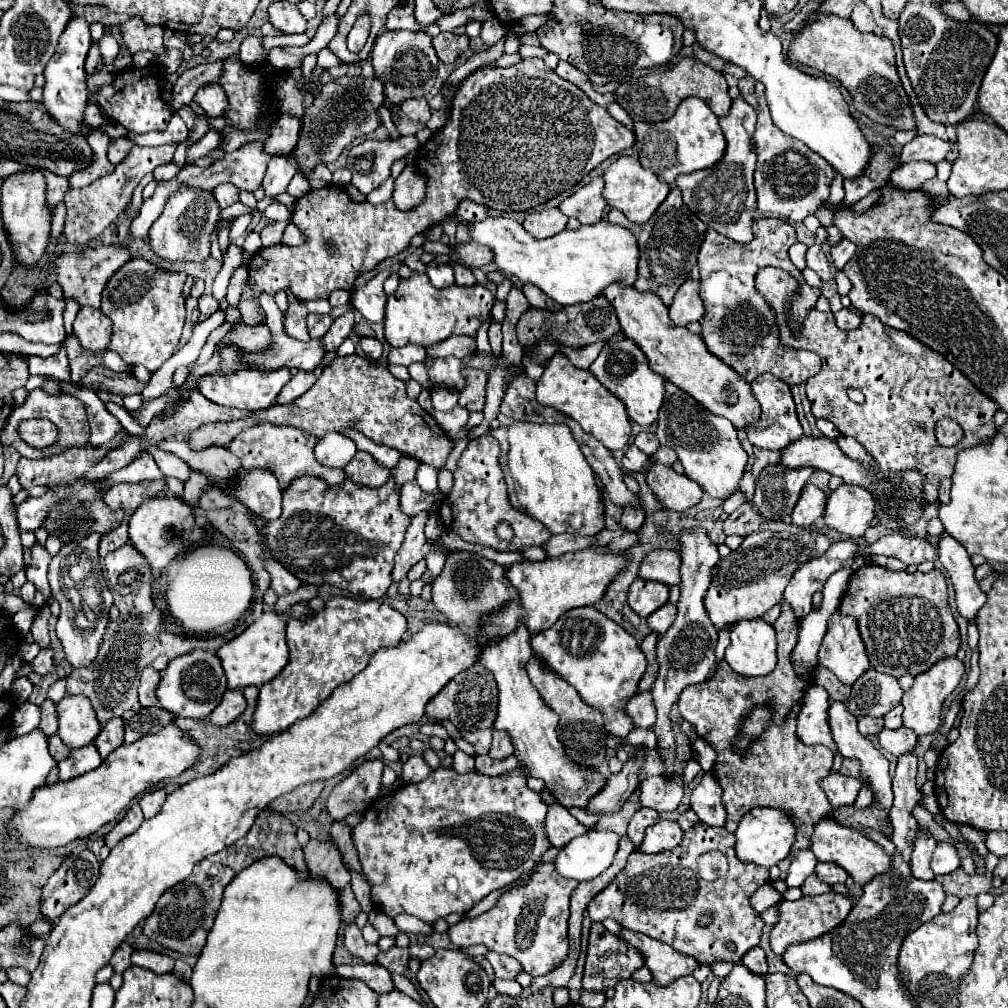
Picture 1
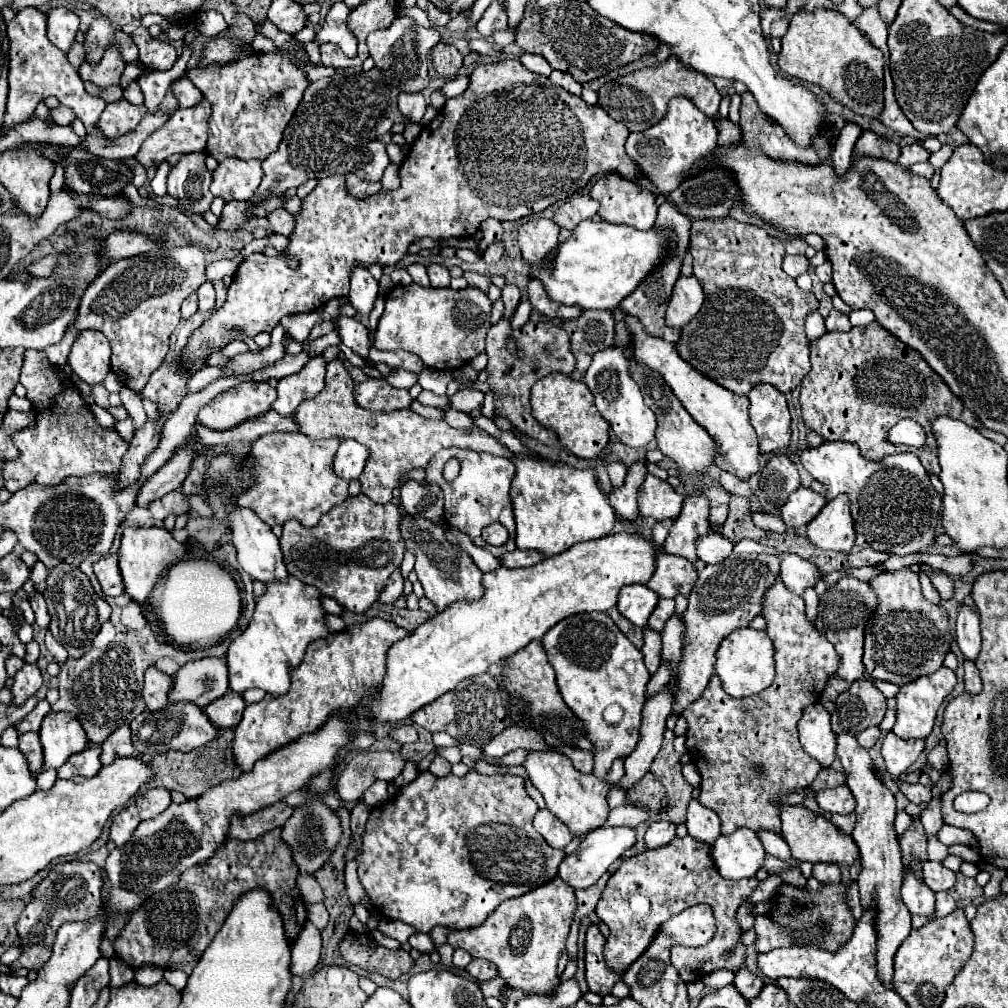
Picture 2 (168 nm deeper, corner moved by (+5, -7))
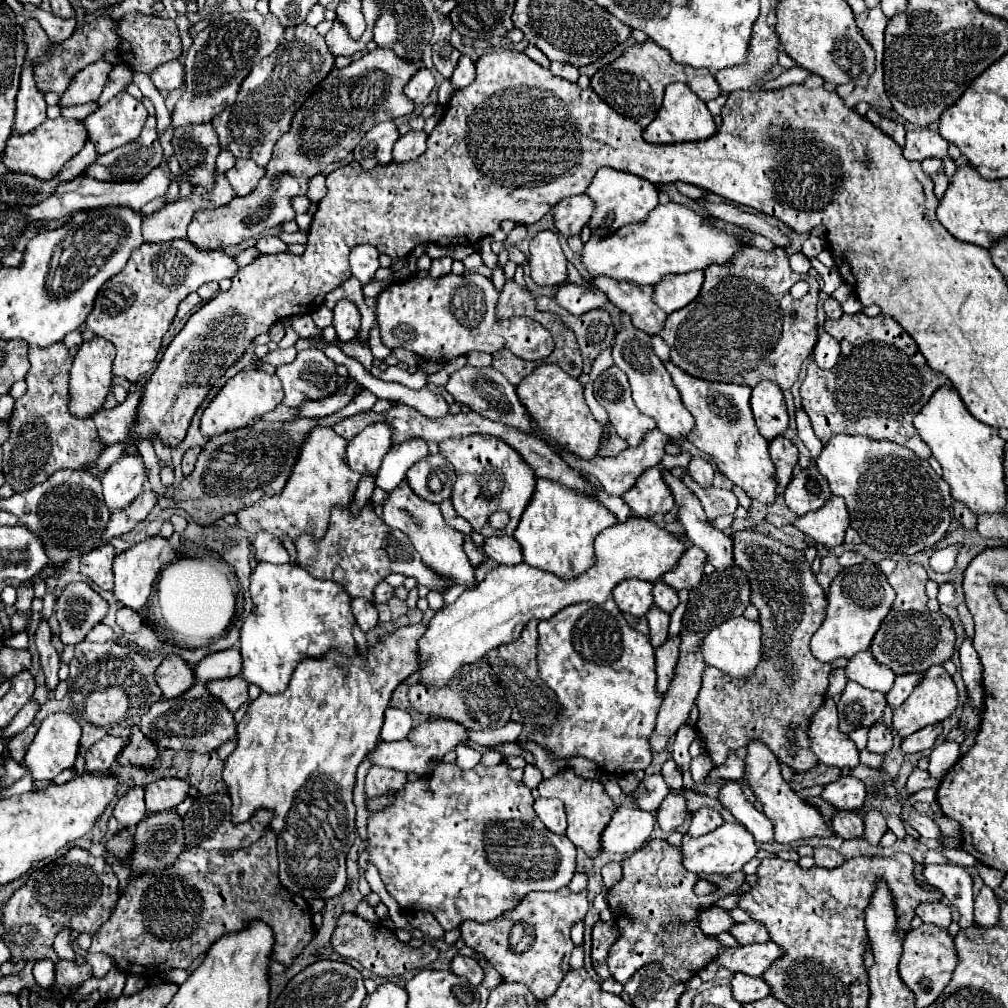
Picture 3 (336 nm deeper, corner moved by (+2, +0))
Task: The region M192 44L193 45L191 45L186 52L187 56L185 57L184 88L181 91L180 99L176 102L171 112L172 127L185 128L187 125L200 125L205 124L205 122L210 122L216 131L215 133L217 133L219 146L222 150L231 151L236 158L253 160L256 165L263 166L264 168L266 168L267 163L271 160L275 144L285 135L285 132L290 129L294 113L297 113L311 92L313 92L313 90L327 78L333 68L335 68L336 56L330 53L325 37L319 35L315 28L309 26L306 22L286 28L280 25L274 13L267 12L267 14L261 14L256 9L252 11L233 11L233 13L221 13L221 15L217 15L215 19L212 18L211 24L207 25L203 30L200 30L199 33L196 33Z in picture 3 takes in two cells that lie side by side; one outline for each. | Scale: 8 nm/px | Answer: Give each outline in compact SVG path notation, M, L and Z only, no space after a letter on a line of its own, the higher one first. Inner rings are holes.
M256 9L221 13L212 18L211 24L196 33L193 45L186 52L184 88L171 112L172 127L205 124L233 105L250 70L276 51L285 37L285 30L274 13L261 14Z
M306 22L286 28L285 37L276 51L262 58L250 70L235 103L210 121L221 149L231 151L236 158L253 160L256 165L266 168L275 144L290 129L294 113L335 68L335 58L325 37Z

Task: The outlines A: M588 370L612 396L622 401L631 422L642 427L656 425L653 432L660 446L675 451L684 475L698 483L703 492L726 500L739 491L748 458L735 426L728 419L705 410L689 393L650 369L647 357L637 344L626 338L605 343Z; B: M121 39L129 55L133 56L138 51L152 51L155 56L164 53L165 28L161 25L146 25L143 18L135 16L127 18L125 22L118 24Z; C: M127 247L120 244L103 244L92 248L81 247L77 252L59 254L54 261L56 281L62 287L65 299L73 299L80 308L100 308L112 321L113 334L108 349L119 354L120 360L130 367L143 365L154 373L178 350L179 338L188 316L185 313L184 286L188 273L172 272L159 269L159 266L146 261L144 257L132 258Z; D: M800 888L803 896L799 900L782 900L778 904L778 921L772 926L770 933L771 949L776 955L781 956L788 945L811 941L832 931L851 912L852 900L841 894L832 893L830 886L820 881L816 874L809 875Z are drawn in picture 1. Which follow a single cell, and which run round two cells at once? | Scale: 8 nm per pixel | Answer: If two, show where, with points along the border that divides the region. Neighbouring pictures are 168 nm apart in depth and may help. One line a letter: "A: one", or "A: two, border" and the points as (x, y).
A: two, border (666, 380), (663, 383), (664, 396), (655, 424)
B: one
C: two, border (131, 258), (117, 268), (104, 284), (100, 293), (100, 307)
D: two, border (830, 892), (805, 894), (803, 896)

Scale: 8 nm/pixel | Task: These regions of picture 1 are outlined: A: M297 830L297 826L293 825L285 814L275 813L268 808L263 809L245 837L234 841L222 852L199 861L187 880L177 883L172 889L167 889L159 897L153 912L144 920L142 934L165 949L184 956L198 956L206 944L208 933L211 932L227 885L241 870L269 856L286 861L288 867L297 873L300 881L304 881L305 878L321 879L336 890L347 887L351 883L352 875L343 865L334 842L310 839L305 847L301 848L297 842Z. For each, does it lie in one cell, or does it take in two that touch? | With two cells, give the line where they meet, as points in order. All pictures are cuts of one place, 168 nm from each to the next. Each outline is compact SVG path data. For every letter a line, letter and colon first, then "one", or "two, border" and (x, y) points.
A: two, border (302, 848), (304, 863), (308, 877)

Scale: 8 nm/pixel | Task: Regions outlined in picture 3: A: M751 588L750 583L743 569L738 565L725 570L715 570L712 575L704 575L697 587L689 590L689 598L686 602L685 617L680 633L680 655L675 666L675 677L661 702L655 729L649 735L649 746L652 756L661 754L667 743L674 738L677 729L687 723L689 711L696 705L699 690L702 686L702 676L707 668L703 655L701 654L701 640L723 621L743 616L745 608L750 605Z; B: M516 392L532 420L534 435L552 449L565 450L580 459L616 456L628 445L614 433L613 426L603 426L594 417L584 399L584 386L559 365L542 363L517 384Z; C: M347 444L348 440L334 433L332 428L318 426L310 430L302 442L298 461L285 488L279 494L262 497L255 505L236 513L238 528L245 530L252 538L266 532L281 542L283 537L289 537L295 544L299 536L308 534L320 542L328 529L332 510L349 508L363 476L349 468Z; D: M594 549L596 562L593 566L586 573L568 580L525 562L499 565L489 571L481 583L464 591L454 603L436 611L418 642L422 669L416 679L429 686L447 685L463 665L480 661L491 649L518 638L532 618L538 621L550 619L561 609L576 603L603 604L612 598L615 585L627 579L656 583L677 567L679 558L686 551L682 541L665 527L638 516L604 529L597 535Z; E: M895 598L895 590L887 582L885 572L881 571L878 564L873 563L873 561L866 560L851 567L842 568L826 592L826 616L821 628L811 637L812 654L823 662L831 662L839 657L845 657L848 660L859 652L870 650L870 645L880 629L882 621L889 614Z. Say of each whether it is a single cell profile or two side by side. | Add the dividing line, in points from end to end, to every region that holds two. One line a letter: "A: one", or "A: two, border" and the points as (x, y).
A: one
B: two, border (604, 426), (600, 444), (596, 451), (597, 455)
C: one
D: one
E: one

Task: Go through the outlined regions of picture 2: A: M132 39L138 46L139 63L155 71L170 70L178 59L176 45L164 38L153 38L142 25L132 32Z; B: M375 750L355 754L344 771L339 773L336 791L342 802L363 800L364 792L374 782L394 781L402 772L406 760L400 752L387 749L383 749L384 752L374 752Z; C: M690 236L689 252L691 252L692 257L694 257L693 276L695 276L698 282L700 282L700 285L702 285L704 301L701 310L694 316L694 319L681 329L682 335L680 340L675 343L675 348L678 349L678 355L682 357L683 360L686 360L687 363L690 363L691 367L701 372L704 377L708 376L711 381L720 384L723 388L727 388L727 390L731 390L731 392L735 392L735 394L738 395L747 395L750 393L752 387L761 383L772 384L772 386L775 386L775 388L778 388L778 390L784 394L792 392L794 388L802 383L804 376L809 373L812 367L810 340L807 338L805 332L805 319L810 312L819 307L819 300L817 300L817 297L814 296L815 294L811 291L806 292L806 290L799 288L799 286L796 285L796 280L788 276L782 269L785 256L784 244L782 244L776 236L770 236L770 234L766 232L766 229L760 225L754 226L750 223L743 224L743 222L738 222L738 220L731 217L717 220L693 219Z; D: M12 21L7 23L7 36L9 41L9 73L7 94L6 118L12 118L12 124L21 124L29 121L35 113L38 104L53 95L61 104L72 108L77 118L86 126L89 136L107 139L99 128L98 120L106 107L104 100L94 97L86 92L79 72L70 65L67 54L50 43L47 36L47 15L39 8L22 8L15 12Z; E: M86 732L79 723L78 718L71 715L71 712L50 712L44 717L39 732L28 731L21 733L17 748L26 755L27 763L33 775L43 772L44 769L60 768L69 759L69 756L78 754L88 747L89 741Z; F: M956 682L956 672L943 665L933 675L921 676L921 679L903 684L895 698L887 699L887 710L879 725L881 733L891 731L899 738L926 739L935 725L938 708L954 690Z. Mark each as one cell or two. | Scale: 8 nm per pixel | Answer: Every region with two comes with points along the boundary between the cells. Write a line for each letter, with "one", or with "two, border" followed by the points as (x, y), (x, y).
A: one
B: one
C: one
D: one
E: two, border (39, 732), (42, 751), (43, 769)
F: two, border (895, 698), (895, 721), (891, 731)

